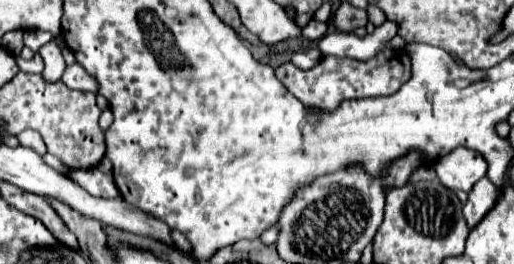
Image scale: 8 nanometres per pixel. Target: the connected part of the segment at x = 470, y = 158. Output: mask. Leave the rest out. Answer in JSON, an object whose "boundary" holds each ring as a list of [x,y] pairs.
{"boundary":[[[459,146],[453,152],[441,156],[433,164],[433,168],[445,188],[453,192],[469,192],[475,182],[479,182],[487,174],[487,160],[479,152]]]}

